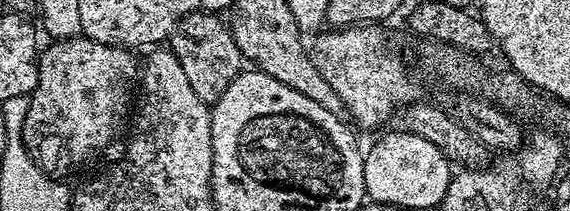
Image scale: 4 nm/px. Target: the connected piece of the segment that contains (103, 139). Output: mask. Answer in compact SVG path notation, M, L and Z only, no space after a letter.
M72 35L66 39L56 40L51 43L48 49L44 48L40 52L37 60L39 66L43 69L43 81L37 79L37 87L39 88L39 93L32 91L29 97L35 100L35 109L27 106L27 114L25 115L25 123L23 124L23 146L29 151L29 155L33 159L35 166L40 169L43 173L47 174L48 177L54 177L56 179L67 179L67 176L78 167L82 161L91 161L95 156L98 155L102 149L107 149L111 145L111 140L114 139L115 133L119 133L123 129L123 124L128 124L129 113L127 117L127 108L132 108L133 97L131 101L131 84L136 84L137 78L140 76L141 69L137 64L135 65L135 57L130 48L121 45L106 45L105 43L97 43L93 39L84 37L82 35Z

